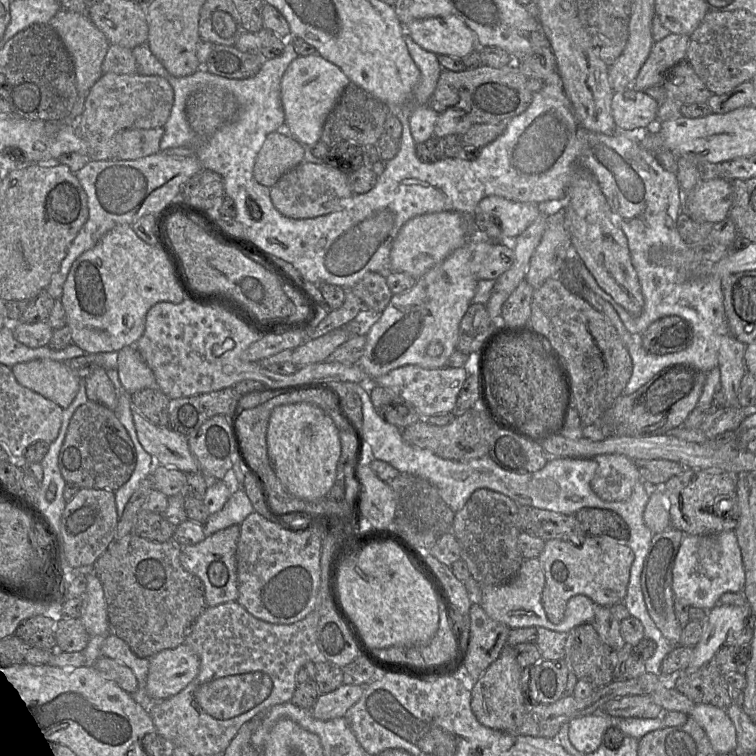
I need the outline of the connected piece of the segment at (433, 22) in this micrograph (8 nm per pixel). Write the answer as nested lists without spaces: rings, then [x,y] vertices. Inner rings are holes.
[[[455,15],[417,19],[405,28],[420,47],[436,55],[463,58],[479,47],[476,34]]]

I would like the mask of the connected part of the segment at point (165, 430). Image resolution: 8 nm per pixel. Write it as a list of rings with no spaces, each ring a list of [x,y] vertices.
[[[132,404],[131,411],[137,437],[156,464],[176,468],[184,473],[200,472],[188,444],[188,437],[169,426],[158,426],[145,418]]]

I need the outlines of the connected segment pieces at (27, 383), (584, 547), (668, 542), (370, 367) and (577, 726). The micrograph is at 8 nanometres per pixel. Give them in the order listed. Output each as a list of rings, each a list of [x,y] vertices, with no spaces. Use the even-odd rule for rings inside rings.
[[[38,359],[15,364],[11,371],[17,382],[66,409],[78,393],[81,377],[65,362]]]
[[[588,535],[581,544],[561,539],[548,540],[538,559],[545,573],[542,605],[548,619],[558,624],[564,619],[568,601],[573,596],[585,595],[597,607],[611,607],[623,602],[634,553],[627,543],[610,537]]]
[[[672,526],[661,533],[654,534],[641,574],[641,589],[647,611],[663,636],[675,646],[679,644],[683,626],[679,623],[675,614],[672,573],[676,555],[684,536],[685,534],[682,531]]]
[[[470,237],[462,247],[453,251],[441,263],[417,278],[415,285],[399,294],[394,294],[381,313],[380,318],[370,328],[367,334],[367,342],[363,356],[357,365],[369,375],[377,378],[396,368],[415,365],[424,369],[437,369],[447,367],[447,361],[456,350],[460,322],[472,303],[478,280],[471,271],[471,259],[479,237]],[[432,342],[439,342],[443,346],[443,352],[438,357],[429,357],[426,354],[427,346]]]
[[[599,712],[572,719],[569,725],[569,740],[580,752],[596,751],[603,743],[606,730],[612,727],[612,716]]]

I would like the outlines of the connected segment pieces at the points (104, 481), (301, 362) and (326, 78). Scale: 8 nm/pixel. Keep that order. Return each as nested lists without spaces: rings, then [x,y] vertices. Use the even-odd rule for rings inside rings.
[[[91,400],[75,410],[58,455],[58,467],[66,482],[75,483],[79,488],[115,491],[129,480],[135,469],[136,460],[134,444],[113,410]]]
[[[340,327],[327,334],[311,339],[298,347],[283,350],[262,359],[259,363],[264,367],[281,362],[291,362],[296,366],[306,366],[324,362],[340,345],[351,337],[348,327]]]
[[[319,54],[299,56],[287,67],[281,80],[281,102],[285,123],[299,143],[314,145],[322,134],[325,121],[345,88],[349,78],[335,64]]]

